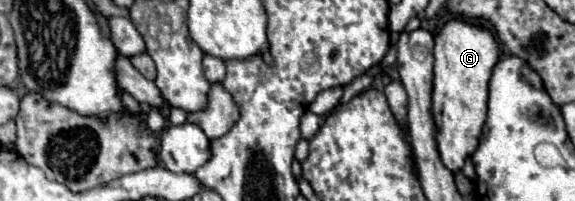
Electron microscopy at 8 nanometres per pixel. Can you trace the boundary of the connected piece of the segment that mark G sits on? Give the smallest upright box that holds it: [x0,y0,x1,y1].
[432,20,500,174]

